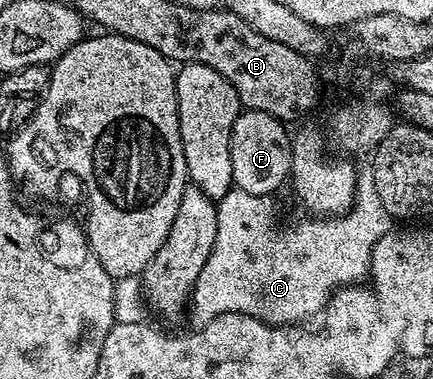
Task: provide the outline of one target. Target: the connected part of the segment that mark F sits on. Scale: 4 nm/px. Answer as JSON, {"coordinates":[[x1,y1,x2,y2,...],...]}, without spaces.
{"coordinates":[[244,110,232,129,232,185,251,194,275,195,280,185,289,181,292,172,292,140,289,127,270,112]]}

